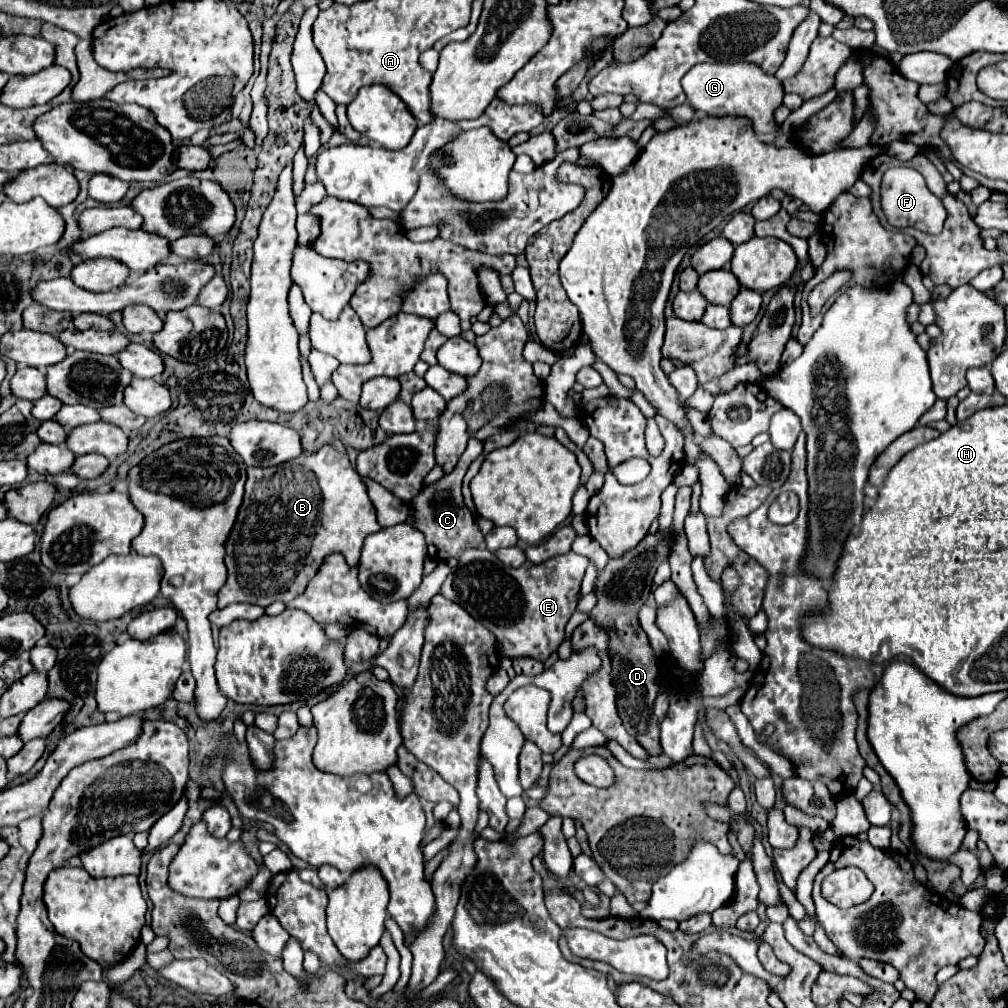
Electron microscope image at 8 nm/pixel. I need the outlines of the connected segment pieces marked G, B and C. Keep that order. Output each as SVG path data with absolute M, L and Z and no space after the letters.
M753 62L697 64L685 74L685 94L695 110L703 110L711 116L745 116L753 122L759 136L781 136L781 126L773 114L783 102L783 86L775 76L765 74Z
M333 442L311 456L299 456L281 466L247 468L245 498L237 516L237 526L225 546L225 564L229 574L225 586L219 590L219 606L225 608L233 602L249 602L265 608L275 600L287 604L305 590L307 582L317 574L327 554L341 552L345 560L355 566L361 556L363 540L379 530L381 526L375 518L375 506L367 496L367 486L351 466L341 442Z
M471 438L465 452L459 456L457 460L457 466L445 474L443 478L431 482L431 484L423 484L421 492L415 494L409 502L411 510L413 510L413 526L417 530L421 530L427 538L427 546L429 546L429 558L433 560L449 560L449 558L455 558L461 554L461 550L465 546L481 546L483 542L483 536L481 536L481 530L477 528L469 508L465 506L465 500L463 500L463 492L461 492L461 482L463 482L463 476L469 468L469 464L481 456L483 452L483 444L481 440L477 438Z

